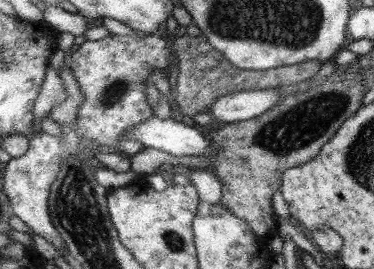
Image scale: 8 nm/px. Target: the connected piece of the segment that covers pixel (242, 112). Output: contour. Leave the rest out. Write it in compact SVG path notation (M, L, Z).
M269 87L225 94L210 106L208 114L225 123L249 120L268 111L279 96L279 88Z

